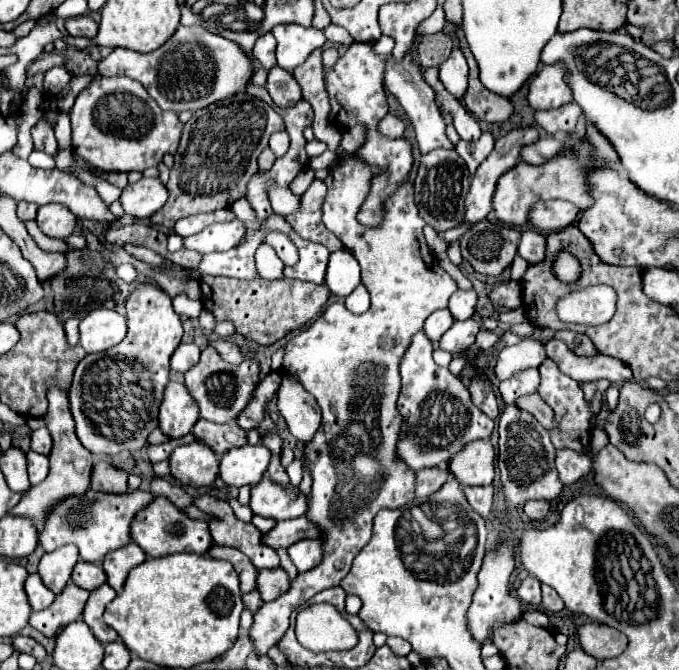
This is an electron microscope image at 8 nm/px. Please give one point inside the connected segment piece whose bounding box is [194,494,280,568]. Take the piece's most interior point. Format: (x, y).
(226, 529)

